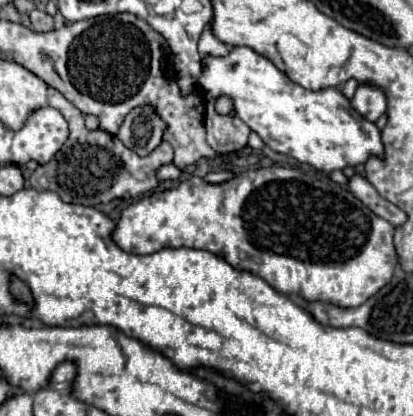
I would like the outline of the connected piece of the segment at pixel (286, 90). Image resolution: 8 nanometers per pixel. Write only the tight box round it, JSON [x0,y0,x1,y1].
[196,48,384,174]

